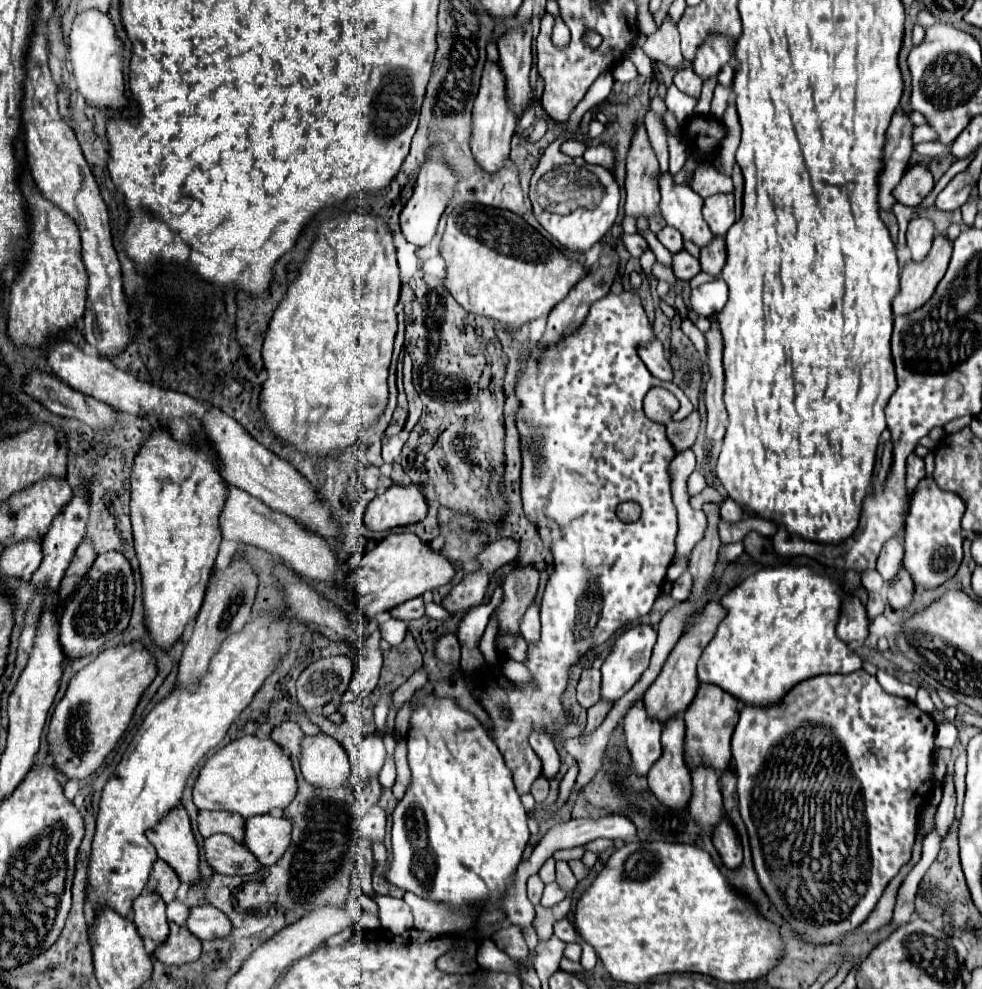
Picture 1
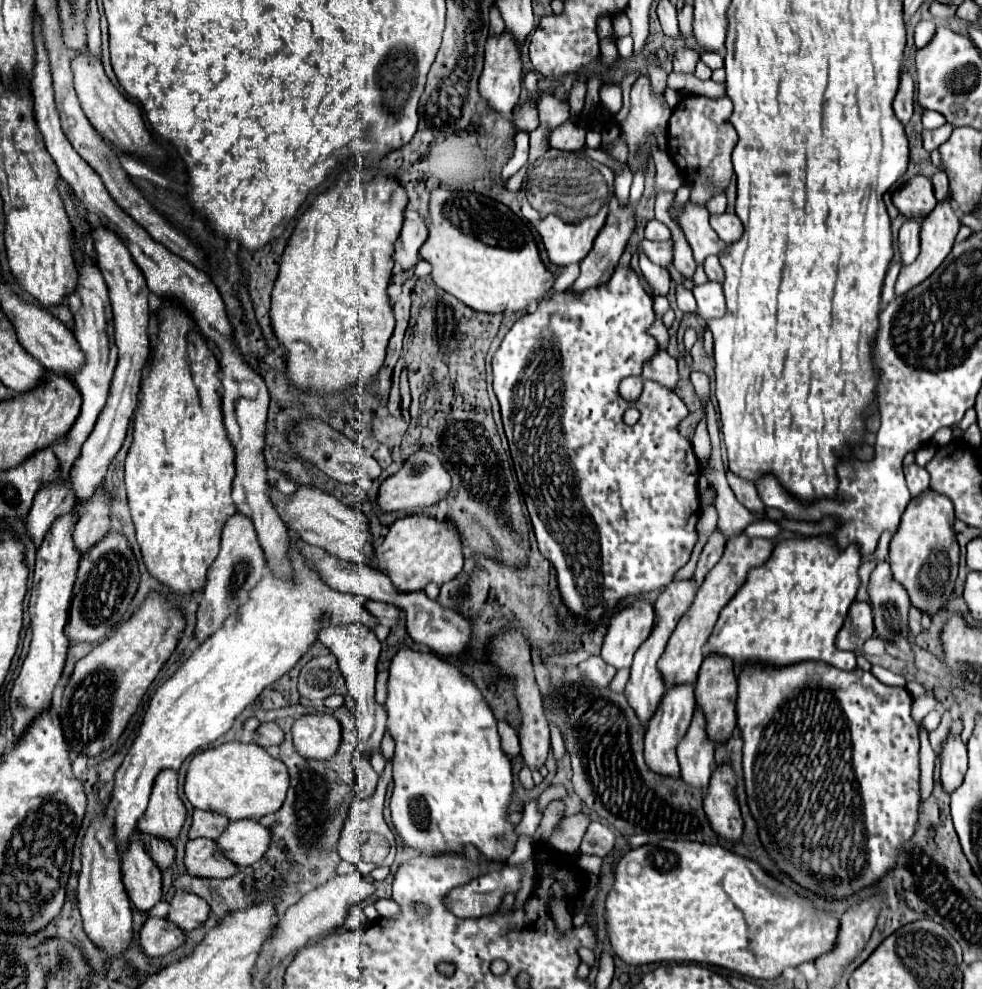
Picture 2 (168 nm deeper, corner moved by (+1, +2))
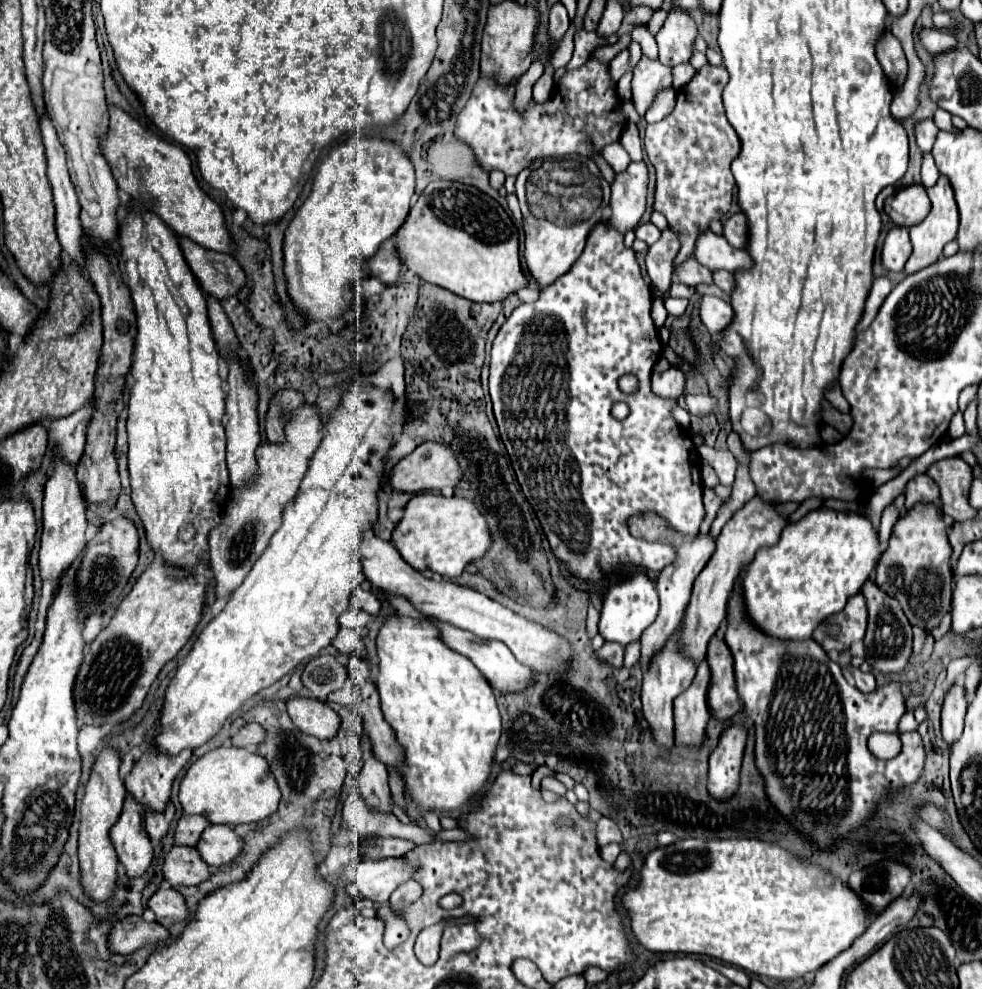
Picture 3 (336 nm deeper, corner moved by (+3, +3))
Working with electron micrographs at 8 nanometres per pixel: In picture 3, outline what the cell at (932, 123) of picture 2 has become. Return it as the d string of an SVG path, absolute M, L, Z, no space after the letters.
M937 108L935 116L933 116L933 122L935 122L937 128L941 128L941 130L953 130L953 132L955 132L955 128L951 126L951 114L945 112L945 110L941 110L941 108Z

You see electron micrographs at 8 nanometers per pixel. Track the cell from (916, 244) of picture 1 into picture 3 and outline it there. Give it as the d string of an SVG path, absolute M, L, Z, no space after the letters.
M893 226L891 232L885 238L883 252L881 252L881 262L887 270L901 272L907 258L911 256L911 242L909 242L909 228L903 226Z

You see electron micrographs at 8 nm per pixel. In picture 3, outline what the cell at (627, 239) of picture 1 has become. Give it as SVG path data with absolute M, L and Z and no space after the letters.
M667 226L661 232L661 238L653 246L649 246L649 250L647 250L645 266L647 266L647 272L649 272L653 286L659 290L661 296L671 286L673 260L675 260L679 248L681 248L681 242L677 240L677 232L671 226Z

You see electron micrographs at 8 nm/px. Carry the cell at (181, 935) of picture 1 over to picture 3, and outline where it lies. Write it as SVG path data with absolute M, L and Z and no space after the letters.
M127 916L119 920L109 932L109 948L119 954L133 954L147 944L161 944L169 940L169 930L159 922L145 922L141 916Z

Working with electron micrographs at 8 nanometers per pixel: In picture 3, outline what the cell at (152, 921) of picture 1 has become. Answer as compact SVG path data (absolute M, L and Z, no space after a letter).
M127 798L117 824L111 828L111 840L117 858L129 878L143 876L153 862L153 848L149 836L145 834L143 818L143 806L137 804L133 798Z

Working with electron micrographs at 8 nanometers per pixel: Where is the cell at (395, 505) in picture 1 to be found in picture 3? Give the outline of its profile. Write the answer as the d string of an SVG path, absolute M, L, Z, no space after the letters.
M437 442L419 444L407 458L395 464L395 468L389 474L389 486L395 492L411 492L411 494L437 492L443 486L457 486L459 480L461 480L461 470L453 452L447 446L437 444Z

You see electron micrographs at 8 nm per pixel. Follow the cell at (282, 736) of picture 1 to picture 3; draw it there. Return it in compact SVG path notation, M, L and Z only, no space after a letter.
M249 722L249 724L245 724L245 726L231 738L233 746L249 748L249 750L253 750L253 746L261 744L263 740L265 740L265 730L263 730L263 726L257 724L257 722Z

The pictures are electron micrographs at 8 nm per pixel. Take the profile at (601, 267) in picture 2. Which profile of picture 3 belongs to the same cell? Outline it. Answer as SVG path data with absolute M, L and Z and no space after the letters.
M631 162L625 172L615 174L611 184L611 218L609 226L615 226L617 232L625 234L627 230L635 230L643 212L645 212L645 196L647 196L647 166L645 162Z

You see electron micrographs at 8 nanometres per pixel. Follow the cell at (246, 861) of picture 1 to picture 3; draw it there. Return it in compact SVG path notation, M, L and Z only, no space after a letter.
M173 846L171 852L165 858L163 864L163 878L177 886L195 886L205 882L211 876L209 866L205 866L205 860L201 854L197 854L197 848L187 846Z

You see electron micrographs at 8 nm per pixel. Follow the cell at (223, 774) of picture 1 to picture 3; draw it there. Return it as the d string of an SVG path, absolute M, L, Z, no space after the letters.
M221 746L195 760L179 788L179 802L185 814L201 814L211 824L237 826L243 822L259 822L269 818L281 800L275 776L265 758L245 748Z

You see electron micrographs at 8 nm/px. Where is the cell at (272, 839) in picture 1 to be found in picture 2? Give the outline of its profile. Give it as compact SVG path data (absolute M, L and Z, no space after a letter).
M251 819L229 823L223 835L215 839L217 849L237 867L249 867L259 861L269 849L269 841L269 829Z

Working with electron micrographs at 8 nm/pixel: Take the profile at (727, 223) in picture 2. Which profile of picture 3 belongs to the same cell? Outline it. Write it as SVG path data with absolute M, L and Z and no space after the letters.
M733 214L723 222L723 236L733 248L743 248L747 244L747 222L745 214Z

